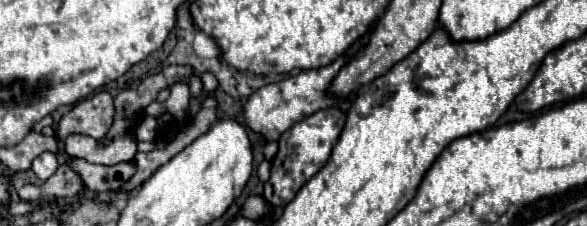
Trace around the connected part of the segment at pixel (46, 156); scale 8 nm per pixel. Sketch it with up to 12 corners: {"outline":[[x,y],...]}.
{"outline":[[42,153],[32,161],[32,171],[46,181],[58,169],[54,153]]}

